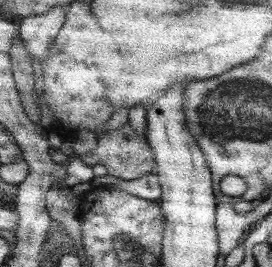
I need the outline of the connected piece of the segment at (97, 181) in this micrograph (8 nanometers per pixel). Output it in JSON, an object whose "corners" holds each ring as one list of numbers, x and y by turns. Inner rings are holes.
{"corners":[[151,172,147,176,141,176,137,180,121,180,115,176,93,176,91,178,91,188,113,188,113,190,127,190,133,196,139,196,143,200,157,202,161,198,161,186,157,176]]}

